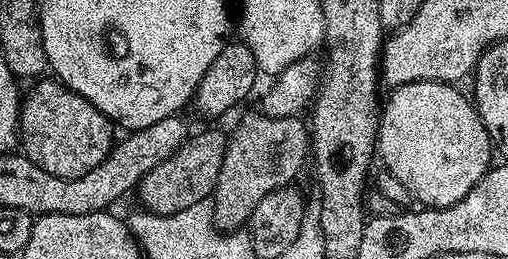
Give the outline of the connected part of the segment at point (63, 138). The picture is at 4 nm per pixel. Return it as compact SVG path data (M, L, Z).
M41 79L21 102L19 145L24 156L31 159L43 171L60 177L87 175L91 167L99 167L115 144L115 126L91 103L62 85L56 79Z

